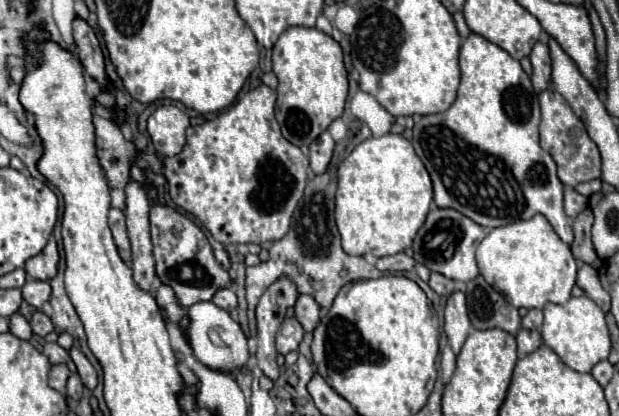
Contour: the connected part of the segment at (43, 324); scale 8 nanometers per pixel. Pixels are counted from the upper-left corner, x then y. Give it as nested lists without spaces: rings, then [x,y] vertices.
[[[36,310],[36,312],[32,314],[32,318],[30,318],[30,326],[32,326],[32,332],[38,334],[38,336],[46,336],[48,332],[54,330],[50,318],[48,318],[44,312],[40,312],[40,310]]]

